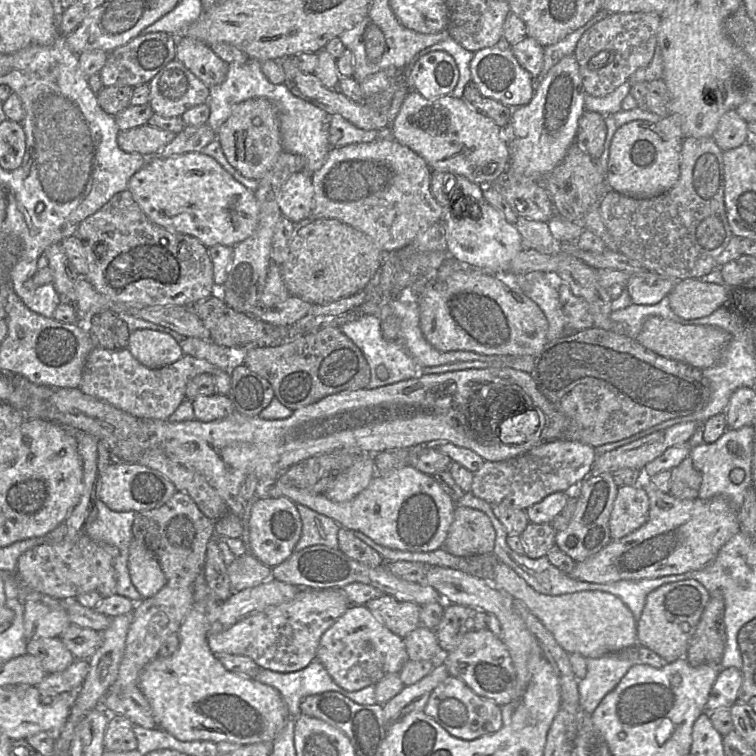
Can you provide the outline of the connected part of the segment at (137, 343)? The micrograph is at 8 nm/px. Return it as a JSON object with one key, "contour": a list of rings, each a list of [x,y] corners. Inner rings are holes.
{"contour":[[[149,329],[131,332],[127,349],[138,362],[150,369],[163,368],[184,355],[171,335]]]}

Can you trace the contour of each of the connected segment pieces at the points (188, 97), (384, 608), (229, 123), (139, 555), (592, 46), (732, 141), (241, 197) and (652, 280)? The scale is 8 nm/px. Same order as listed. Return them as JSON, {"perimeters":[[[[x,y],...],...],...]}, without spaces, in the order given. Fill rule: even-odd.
{"perimeters":[[[[176,58],[148,84],[148,104],[162,117],[181,117],[187,110],[207,103],[209,97],[209,87]]],[[[381,594],[368,600],[364,606],[394,634],[404,638],[421,625],[420,605],[411,601],[399,601],[389,594]]],[[[262,97],[238,103],[218,130],[217,139],[228,162],[242,176],[255,181],[260,180],[283,151],[277,105]]],[[[132,538],[129,546],[128,570],[131,582],[143,599],[155,595],[166,585],[156,556],[136,538]]],[[[611,13],[600,20],[579,38],[573,55],[579,65],[579,73],[586,95],[604,97],[626,82],[639,68],[647,67],[657,46],[657,33],[661,15],[657,13]]],[[[729,110],[721,117],[712,139],[724,152],[739,147],[752,138],[747,122],[737,114],[736,110]]],[[[202,152],[147,157],[145,165],[130,178],[127,189],[151,222],[193,236],[207,248],[216,244],[234,247],[258,225],[259,208],[254,193]]],[[[645,271],[630,275],[626,290],[633,304],[654,305],[668,296],[677,282],[679,281]]]]}

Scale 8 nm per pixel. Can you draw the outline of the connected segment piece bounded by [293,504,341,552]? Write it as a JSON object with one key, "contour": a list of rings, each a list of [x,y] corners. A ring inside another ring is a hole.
{"contour":[[[296,504],[296,508],[301,519],[301,534],[293,552],[314,545],[338,547],[337,533],[341,526],[336,521],[302,504]]]}

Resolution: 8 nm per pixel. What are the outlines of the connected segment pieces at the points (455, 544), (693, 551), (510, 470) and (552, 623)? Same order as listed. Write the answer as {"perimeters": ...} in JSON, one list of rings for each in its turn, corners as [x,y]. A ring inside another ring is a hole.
{"perimeters":[[[[456,506],[443,548],[459,557],[492,553],[495,537],[495,529],[485,513]]],[[[643,479],[650,509],[647,521],[637,530],[620,538],[611,540],[603,549],[582,562],[577,562],[569,574],[572,578],[597,584],[605,584],[621,580],[640,580],[662,576],[684,574],[700,570],[713,561],[721,547],[732,538],[740,528],[738,510],[723,497],[711,499],[678,499],[670,493],[660,491]]],[[[552,440],[543,442],[526,453],[504,461],[484,461],[479,470],[473,474],[471,493],[489,504],[504,505],[526,510],[554,492],[572,493],[590,473],[597,455],[593,447],[575,441]]],[[[502,561],[496,564],[491,583],[523,604],[568,654],[579,653],[585,658],[599,658],[638,646],[636,620],[631,610],[613,594],[588,590],[559,596],[544,595],[536,592]]]]}

